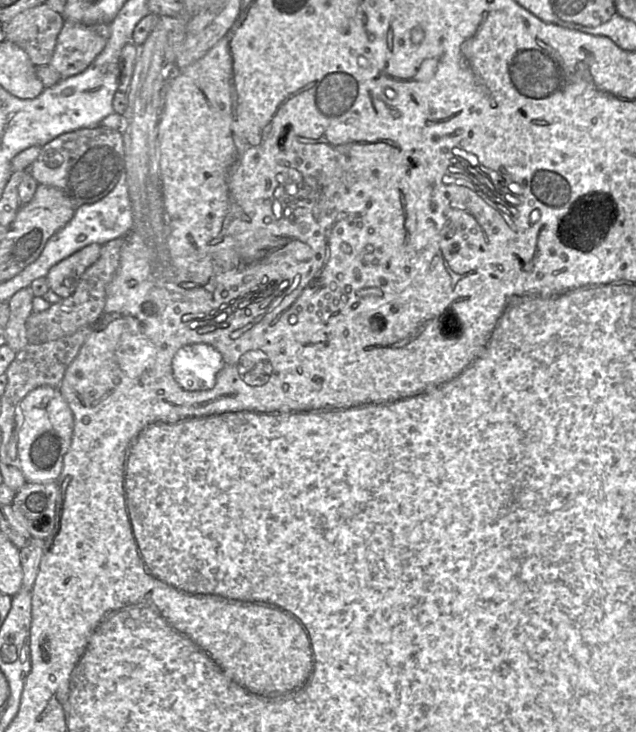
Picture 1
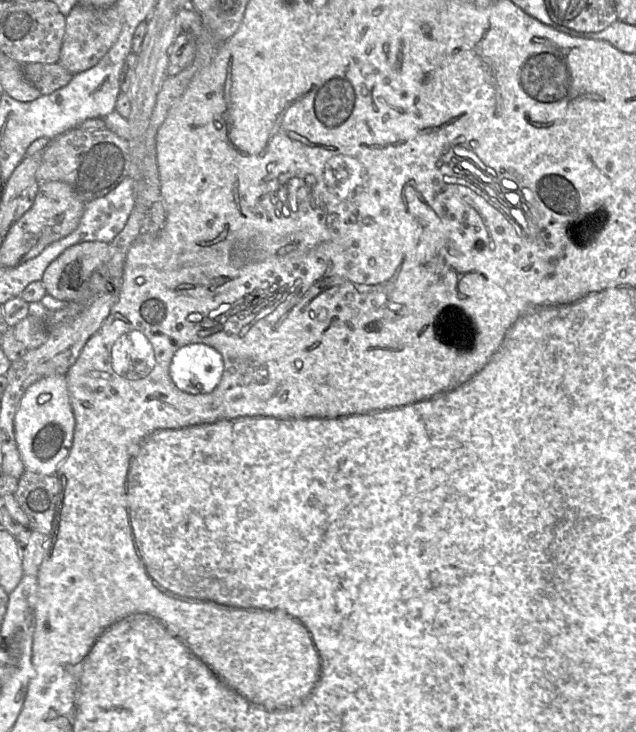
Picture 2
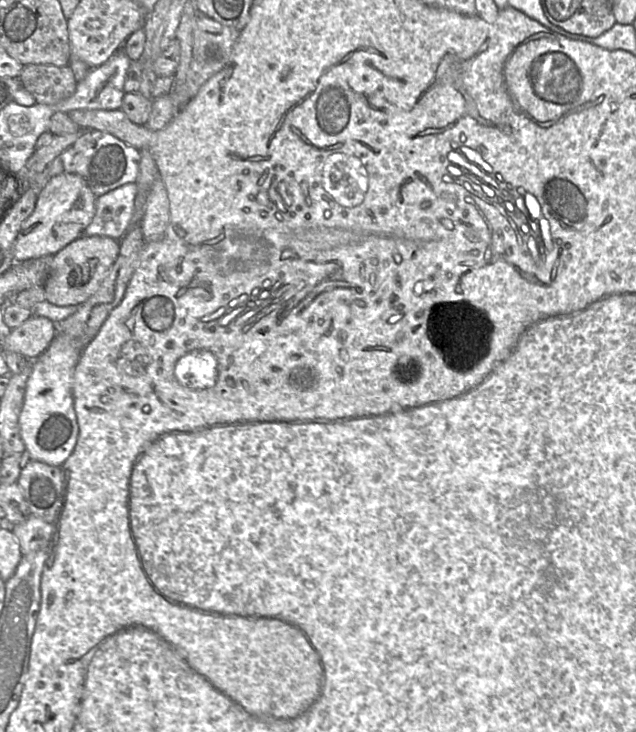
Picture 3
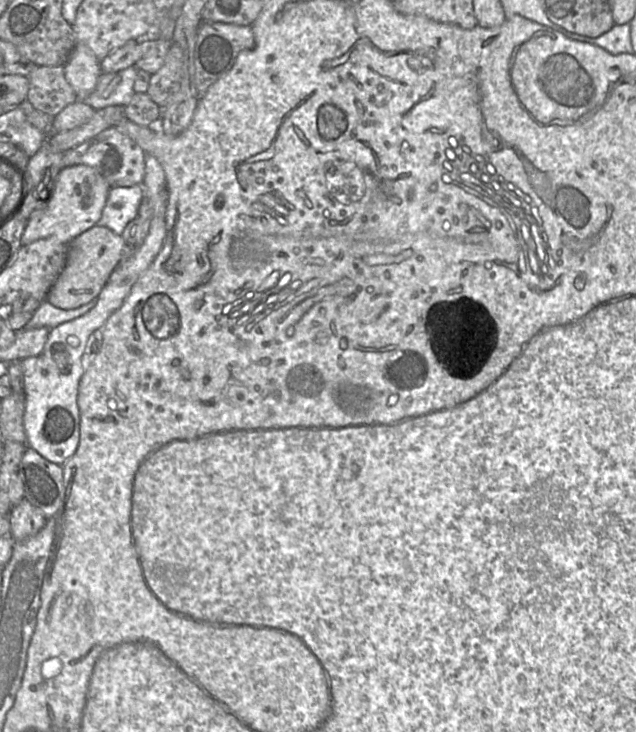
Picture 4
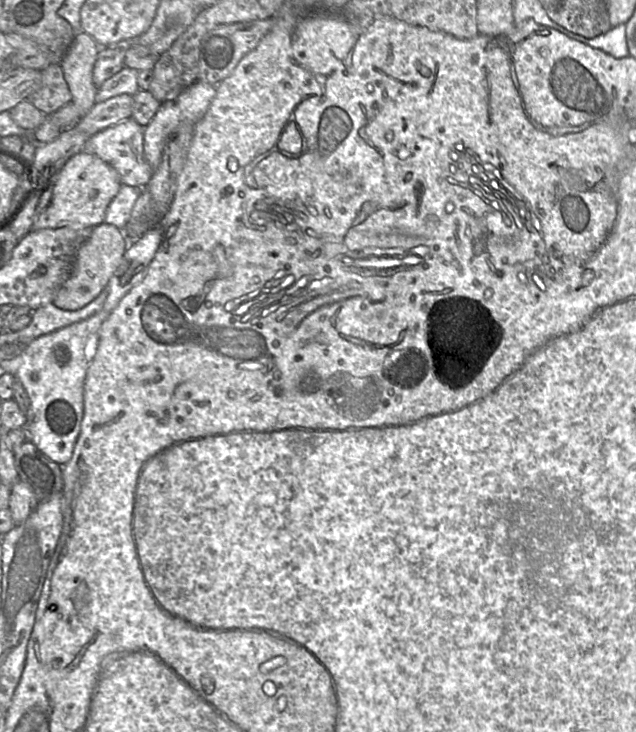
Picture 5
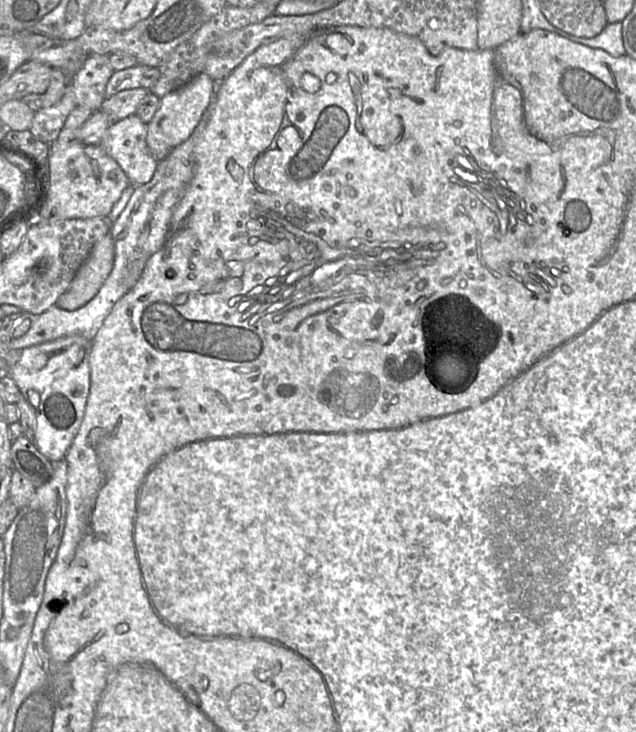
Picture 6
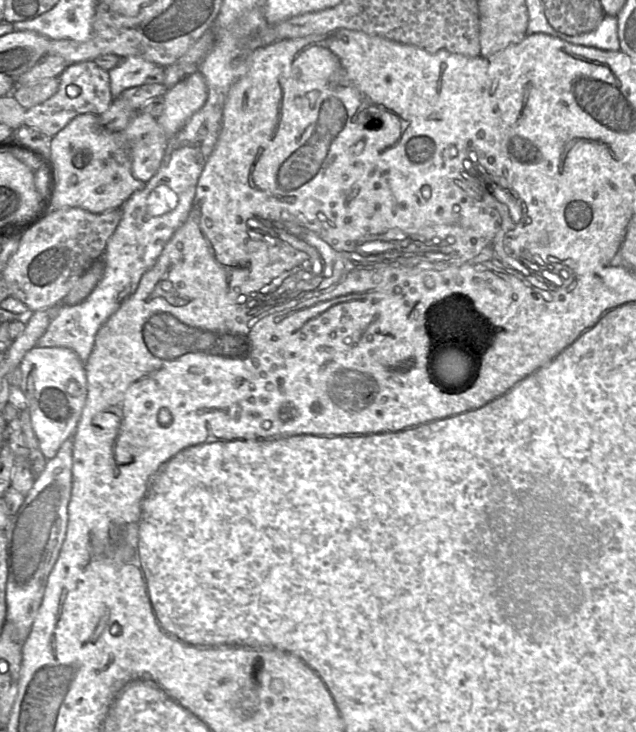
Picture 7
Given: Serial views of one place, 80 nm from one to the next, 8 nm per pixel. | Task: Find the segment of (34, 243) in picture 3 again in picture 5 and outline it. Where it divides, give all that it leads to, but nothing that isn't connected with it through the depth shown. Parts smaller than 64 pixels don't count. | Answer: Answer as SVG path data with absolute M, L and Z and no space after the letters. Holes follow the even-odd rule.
M81 151L71 157L57 175L48 206L37 214L31 230L71 227L81 229L104 223L108 205L122 183L116 170L97 156Z

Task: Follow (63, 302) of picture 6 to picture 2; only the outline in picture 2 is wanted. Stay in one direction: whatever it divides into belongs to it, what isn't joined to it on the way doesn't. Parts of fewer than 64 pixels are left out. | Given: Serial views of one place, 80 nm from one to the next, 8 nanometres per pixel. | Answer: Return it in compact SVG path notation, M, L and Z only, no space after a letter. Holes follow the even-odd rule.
M87 241L70 246L46 268L42 277L46 293L57 300L74 301L109 254L106 242Z

